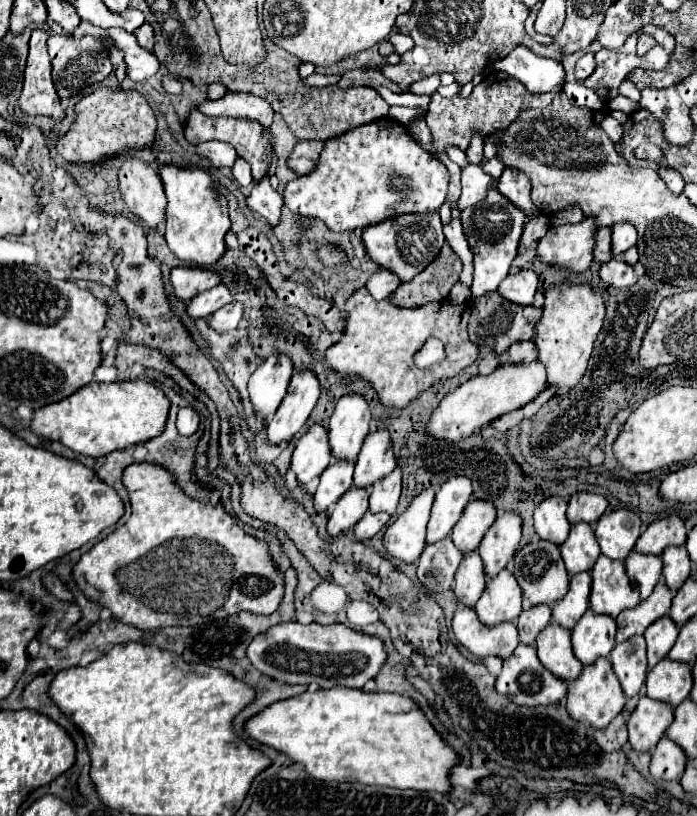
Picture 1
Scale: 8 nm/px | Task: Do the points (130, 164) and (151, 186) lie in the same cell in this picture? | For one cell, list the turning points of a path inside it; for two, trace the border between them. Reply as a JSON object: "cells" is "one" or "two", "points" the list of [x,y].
{"cells":"one","points":[[142,174]]}

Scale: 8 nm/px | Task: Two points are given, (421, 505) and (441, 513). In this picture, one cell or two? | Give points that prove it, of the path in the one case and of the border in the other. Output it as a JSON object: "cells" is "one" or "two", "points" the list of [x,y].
{"cells":"two","points":[[426,544],[426,530],[430,519],[431,509],[434,503],[434,498],[437,489]]}

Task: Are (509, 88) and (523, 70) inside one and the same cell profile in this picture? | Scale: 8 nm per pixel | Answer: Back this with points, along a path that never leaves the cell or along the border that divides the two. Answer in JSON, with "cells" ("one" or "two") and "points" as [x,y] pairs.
{"cells":"two","points":[[485,75],[494,70],[506,73],[511,77],[517,78],[534,94],[548,94],[564,83]]}

